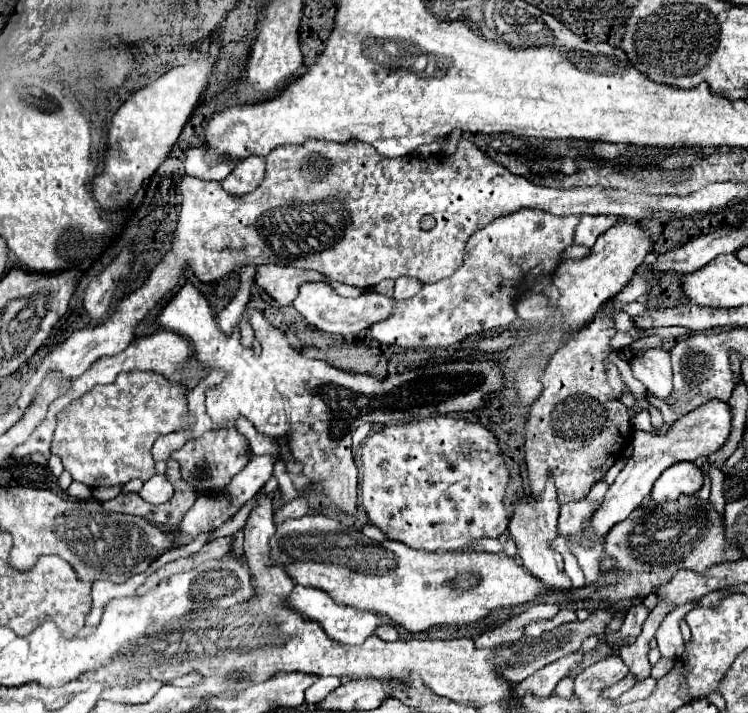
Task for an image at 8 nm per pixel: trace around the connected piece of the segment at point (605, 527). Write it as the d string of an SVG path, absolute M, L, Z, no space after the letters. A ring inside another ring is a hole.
M719 399L707 401L707 403L699 405L697 409L689 411L687 417L677 419L667 435L653 435L653 433L645 433L645 431L635 431L633 433L633 455L631 455L627 467L619 473L615 483L609 487L603 505L599 507L599 511L591 519L589 531L569 535L567 547L571 549L573 545L585 545L589 549L597 541L605 539L605 535L611 531L613 525L617 525L619 521L625 521L631 515L631 511L635 511L641 505L641 501L651 493L655 479L667 467L671 467L679 461L695 461L697 457L715 453L729 437L729 431L731 431L731 409L727 403L723 403Z

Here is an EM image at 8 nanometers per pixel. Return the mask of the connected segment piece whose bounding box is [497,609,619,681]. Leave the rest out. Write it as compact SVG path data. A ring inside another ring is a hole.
M597 609L595 613L591 613L591 617L587 621L565 623L565 625L559 625L559 627L543 633L541 637L535 637L535 639L525 637L511 649L497 649L497 669L501 669L501 673L505 673L505 677L509 677L509 681L523 681L529 675L533 675L535 671L539 671L541 667L561 659L567 653L577 651L581 647L581 643L585 641L585 637L601 633L605 629L605 625L611 621L611 615L615 611L619 611L619 609Z

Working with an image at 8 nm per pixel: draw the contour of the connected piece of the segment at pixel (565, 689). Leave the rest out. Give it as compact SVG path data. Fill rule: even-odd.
M575 669L573 673L569 673L569 677L565 677L565 681L559 681L555 693L561 693L561 697L569 697L569 693L573 693L573 677L577 673L581 673L581 669Z

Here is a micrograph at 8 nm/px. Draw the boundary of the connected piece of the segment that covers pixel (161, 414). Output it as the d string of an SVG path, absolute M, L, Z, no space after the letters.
M153 371L121 373L115 383L97 385L63 409L51 453L61 457L63 467L75 481L91 489L127 483L131 479L147 481L155 475L155 461L151 457L155 439L187 427L189 421L183 385Z

